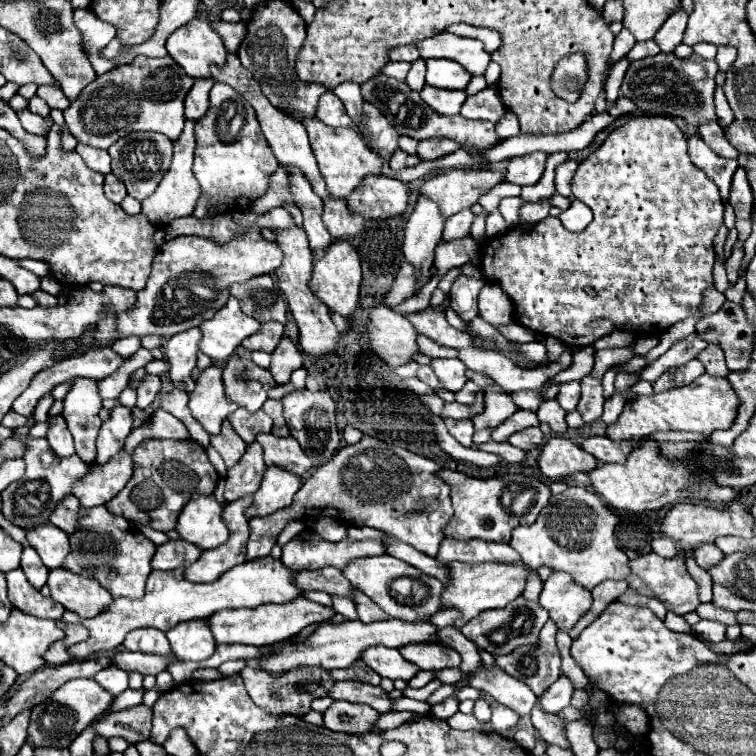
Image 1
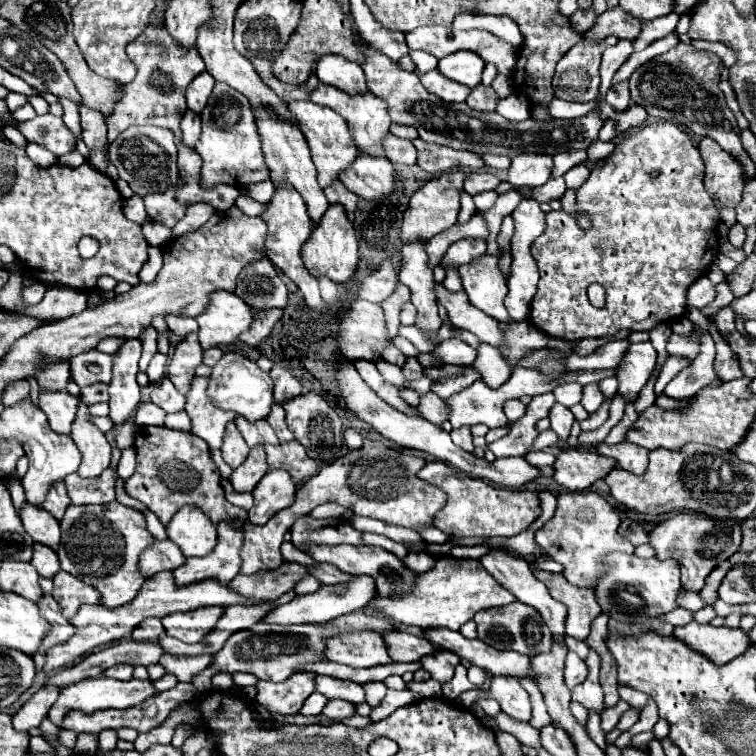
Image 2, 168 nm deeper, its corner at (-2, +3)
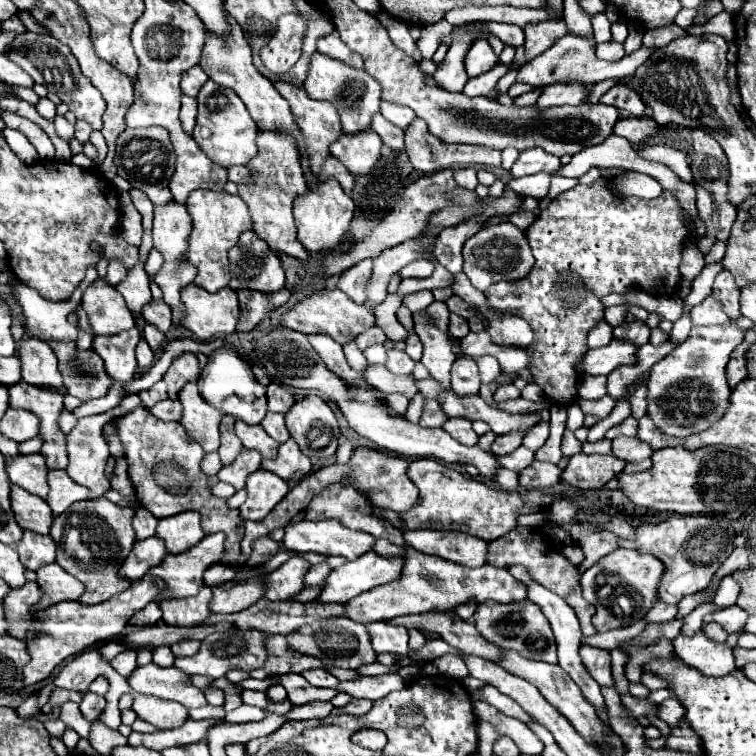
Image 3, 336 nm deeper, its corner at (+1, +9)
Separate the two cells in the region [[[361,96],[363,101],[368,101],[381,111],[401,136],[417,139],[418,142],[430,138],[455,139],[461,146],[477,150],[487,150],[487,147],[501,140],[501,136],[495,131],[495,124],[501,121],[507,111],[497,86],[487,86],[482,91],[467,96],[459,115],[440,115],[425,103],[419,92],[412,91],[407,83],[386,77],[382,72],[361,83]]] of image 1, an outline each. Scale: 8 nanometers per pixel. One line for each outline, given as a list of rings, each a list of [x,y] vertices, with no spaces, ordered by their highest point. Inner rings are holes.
[[[382,72],[369,81],[361,83],[361,96],[363,101],[368,101],[384,114],[399,135],[417,139],[418,142],[430,138],[449,138],[455,139],[465,148],[474,147],[477,150],[487,150],[487,147],[491,147],[501,140],[501,136],[495,131],[495,123],[480,119],[465,119],[460,114],[440,115],[425,103],[419,92],[412,91],[407,83],[386,77]]]
[[[487,86],[482,91],[467,96],[466,102],[461,107],[460,115],[469,120],[480,119],[497,124],[506,111],[497,86]]]

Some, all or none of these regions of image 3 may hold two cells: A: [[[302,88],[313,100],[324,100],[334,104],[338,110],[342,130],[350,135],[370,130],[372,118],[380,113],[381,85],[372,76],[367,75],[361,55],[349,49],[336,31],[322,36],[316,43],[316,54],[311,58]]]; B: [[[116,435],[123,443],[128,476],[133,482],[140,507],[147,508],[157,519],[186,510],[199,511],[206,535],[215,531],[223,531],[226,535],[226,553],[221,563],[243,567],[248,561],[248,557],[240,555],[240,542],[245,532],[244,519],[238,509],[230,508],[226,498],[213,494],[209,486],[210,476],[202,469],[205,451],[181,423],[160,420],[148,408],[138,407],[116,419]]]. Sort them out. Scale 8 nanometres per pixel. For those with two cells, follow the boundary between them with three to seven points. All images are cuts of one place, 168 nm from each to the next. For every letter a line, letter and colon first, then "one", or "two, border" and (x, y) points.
A: two, border (316, 52), (319, 51), (335, 60), (343, 61), (347, 65), (363, 69)
B: one

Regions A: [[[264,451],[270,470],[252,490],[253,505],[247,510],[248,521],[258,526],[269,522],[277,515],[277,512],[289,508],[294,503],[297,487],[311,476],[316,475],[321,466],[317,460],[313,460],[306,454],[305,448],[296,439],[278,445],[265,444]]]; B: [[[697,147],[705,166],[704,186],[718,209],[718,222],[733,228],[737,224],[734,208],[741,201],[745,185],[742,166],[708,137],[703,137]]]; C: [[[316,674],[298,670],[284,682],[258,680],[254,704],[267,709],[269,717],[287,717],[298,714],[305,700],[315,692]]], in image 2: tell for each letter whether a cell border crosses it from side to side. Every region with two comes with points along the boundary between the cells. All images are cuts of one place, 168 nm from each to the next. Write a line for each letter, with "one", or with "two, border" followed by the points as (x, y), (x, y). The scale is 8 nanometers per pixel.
A: two, border (270, 469), (282, 469), (298, 485)
B: one
C: one

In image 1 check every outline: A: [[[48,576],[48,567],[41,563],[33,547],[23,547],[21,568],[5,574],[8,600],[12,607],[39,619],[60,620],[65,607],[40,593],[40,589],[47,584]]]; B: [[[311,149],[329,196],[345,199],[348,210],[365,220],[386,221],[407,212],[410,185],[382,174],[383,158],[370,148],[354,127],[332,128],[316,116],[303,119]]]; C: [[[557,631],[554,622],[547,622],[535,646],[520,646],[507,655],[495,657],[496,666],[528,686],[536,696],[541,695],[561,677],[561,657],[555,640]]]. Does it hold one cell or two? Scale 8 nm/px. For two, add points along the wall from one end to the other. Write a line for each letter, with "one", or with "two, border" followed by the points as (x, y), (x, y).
A: two, border (21, 567), (27, 580), (39, 590)
B: two, border (381, 174), (369, 174), (347, 197), (347, 200)
C: one

